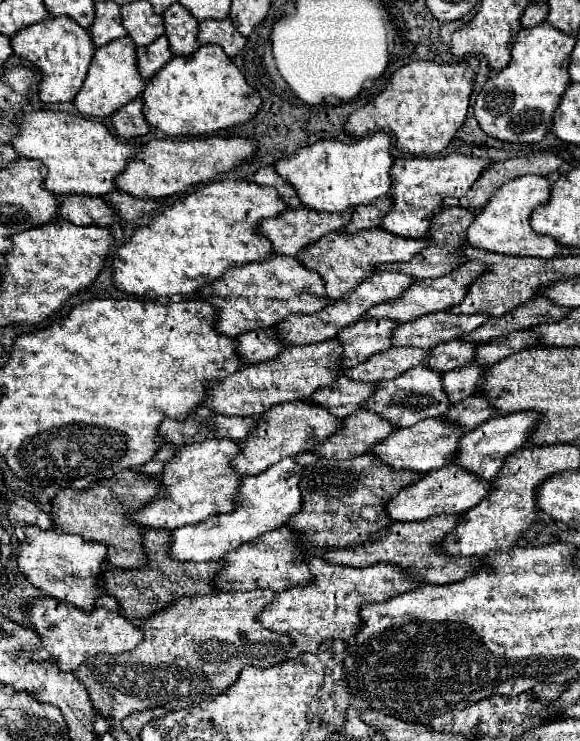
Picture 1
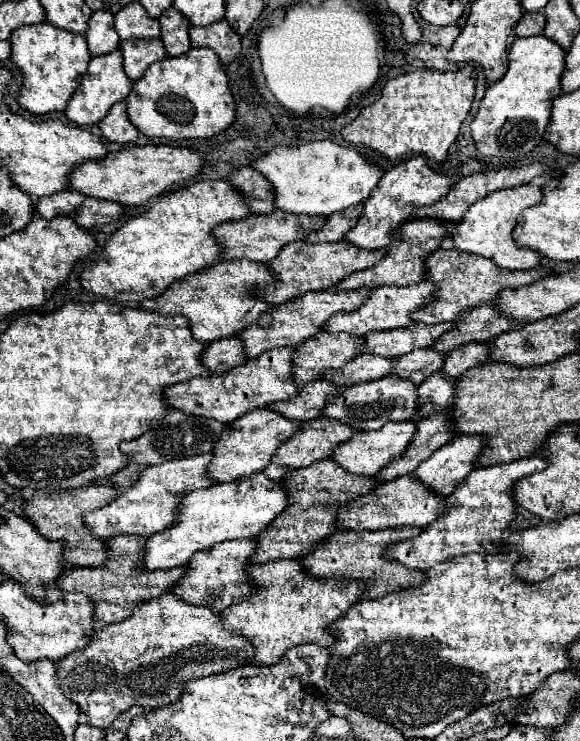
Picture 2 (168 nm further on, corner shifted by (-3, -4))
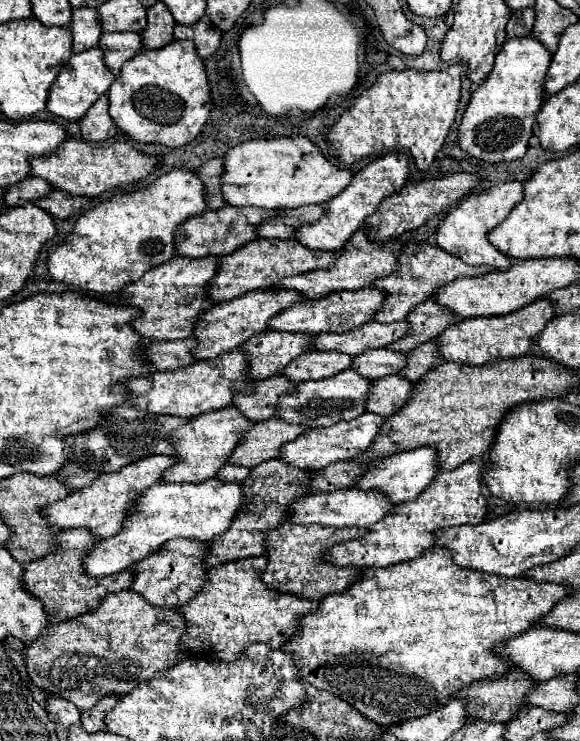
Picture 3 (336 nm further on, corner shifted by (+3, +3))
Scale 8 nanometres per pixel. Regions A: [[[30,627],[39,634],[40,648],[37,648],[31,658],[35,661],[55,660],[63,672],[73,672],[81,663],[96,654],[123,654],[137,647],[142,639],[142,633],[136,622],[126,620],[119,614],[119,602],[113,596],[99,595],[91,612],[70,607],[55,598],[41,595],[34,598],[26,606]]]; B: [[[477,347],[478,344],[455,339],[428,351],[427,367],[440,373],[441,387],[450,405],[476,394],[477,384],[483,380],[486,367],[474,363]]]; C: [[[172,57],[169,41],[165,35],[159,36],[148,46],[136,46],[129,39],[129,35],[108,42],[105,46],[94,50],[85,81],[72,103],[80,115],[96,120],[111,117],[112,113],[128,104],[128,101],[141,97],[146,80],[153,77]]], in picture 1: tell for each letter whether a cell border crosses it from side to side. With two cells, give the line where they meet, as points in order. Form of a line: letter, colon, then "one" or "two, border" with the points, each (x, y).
A: one
B: two, border (474, 363), (467, 363), (440, 373)
C: two, border (136, 46), (134, 48), (136, 69), (145, 80)

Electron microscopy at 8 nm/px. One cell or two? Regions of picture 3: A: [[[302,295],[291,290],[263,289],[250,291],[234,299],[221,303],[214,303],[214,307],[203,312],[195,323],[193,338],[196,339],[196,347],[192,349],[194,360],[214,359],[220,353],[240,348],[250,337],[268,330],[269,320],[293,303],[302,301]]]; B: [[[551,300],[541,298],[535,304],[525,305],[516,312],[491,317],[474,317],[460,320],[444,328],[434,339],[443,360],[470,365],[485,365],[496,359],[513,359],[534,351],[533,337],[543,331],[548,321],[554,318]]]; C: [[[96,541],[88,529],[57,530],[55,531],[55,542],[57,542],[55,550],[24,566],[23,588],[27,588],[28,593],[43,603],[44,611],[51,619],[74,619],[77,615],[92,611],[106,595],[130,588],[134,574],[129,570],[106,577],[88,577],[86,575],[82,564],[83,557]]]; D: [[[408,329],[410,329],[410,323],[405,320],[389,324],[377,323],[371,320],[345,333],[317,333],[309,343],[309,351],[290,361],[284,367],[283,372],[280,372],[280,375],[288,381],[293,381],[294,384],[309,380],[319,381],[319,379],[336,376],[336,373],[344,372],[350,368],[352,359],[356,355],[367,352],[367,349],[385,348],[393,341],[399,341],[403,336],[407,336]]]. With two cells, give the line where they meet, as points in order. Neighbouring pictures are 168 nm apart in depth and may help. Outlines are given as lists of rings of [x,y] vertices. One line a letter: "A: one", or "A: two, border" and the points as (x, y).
A: one
B: one
C: one
D: two, border (309, 350), (335, 350), (347, 353), (352, 358)

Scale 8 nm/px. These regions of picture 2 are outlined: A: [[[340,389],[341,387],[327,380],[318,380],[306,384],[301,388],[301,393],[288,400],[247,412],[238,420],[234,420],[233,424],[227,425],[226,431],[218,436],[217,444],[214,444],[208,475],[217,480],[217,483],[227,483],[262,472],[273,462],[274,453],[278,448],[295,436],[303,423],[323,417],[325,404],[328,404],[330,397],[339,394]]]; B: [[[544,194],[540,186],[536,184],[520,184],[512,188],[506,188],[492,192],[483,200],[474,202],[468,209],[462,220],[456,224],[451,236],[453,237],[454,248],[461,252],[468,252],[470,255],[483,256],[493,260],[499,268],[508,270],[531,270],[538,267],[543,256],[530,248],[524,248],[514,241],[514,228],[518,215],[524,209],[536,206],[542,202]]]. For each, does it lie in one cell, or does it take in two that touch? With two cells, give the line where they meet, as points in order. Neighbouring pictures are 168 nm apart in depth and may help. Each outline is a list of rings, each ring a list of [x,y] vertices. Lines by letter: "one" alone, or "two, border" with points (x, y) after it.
A: two, border (268, 407), (275, 409), (284, 416), (300, 419), (303, 422)
B: one

